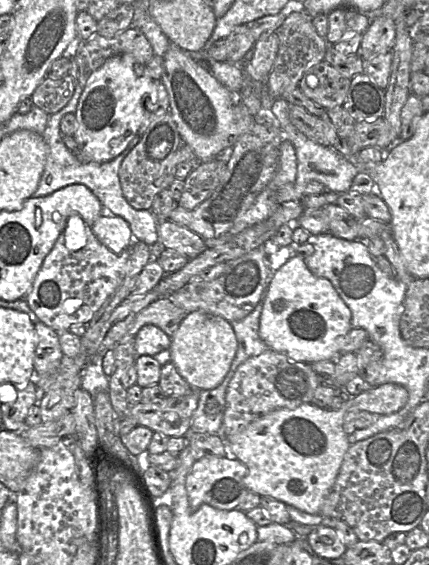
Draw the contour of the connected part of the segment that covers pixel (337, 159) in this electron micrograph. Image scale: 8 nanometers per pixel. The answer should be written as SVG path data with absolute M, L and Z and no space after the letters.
M283 98L275 99L270 110L279 121L282 140L290 141L294 148L297 158L296 184L305 184L309 181L319 181L327 190L323 194L309 195L301 200L304 209L323 208L327 204L337 203L338 193L348 191L355 176L360 172L357 166L337 151L319 145L305 134L299 131L291 122L289 117L289 103Z

